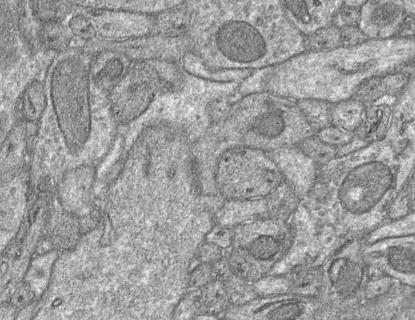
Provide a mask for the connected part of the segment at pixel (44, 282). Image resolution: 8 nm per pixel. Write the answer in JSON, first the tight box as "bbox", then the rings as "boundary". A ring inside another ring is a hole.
{"bbox":[24,248,61,301],"boundary":[[[53,248],[42,255],[34,255],[31,259],[29,268],[24,276],[24,282],[34,293],[36,301],[38,301],[46,291],[52,268],[59,257],[61,251]]]}

